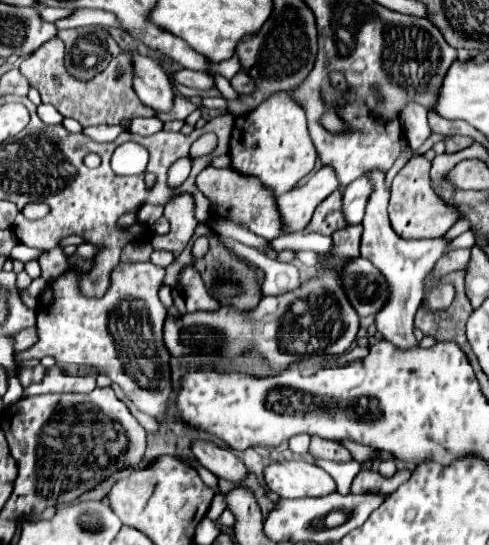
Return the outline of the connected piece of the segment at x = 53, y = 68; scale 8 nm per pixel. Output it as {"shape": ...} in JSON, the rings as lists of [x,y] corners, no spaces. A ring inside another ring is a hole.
{"shape":[[[54,37],[52,41],[44,43],[36,49],[30,57],[26,57],[20,65],[22,75],[28,79],[32,87],[36,87],[42,95],[44,103],[54,105],[64,117],[78,119],[82,127],[90,125],[118,125],[122,119],[134,117],[152,117],[154,111],[148,109],[132,89],[132,61],[128,53],[120,53],[110,61],[110,65],[98,73],[92,81],[84,83],[68,75],[64,67],[64,43]]]}

